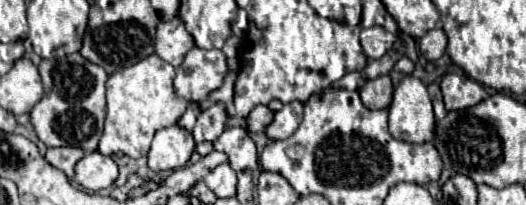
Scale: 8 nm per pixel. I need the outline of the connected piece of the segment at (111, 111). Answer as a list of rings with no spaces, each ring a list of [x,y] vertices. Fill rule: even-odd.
[[[150,54],[138,64],[114,72],[106,82],[106,98],[108,98],[108,112],[104,134],[98,146],[100,154],[116,154],[124,152],[130,158],[146,156],[150,150],[150,142],[154,134],[162,128],[174,126],[182,114],[186,112],[188,102],[174,92],[172,80],[176,70],[164,62],[158,54]]]

